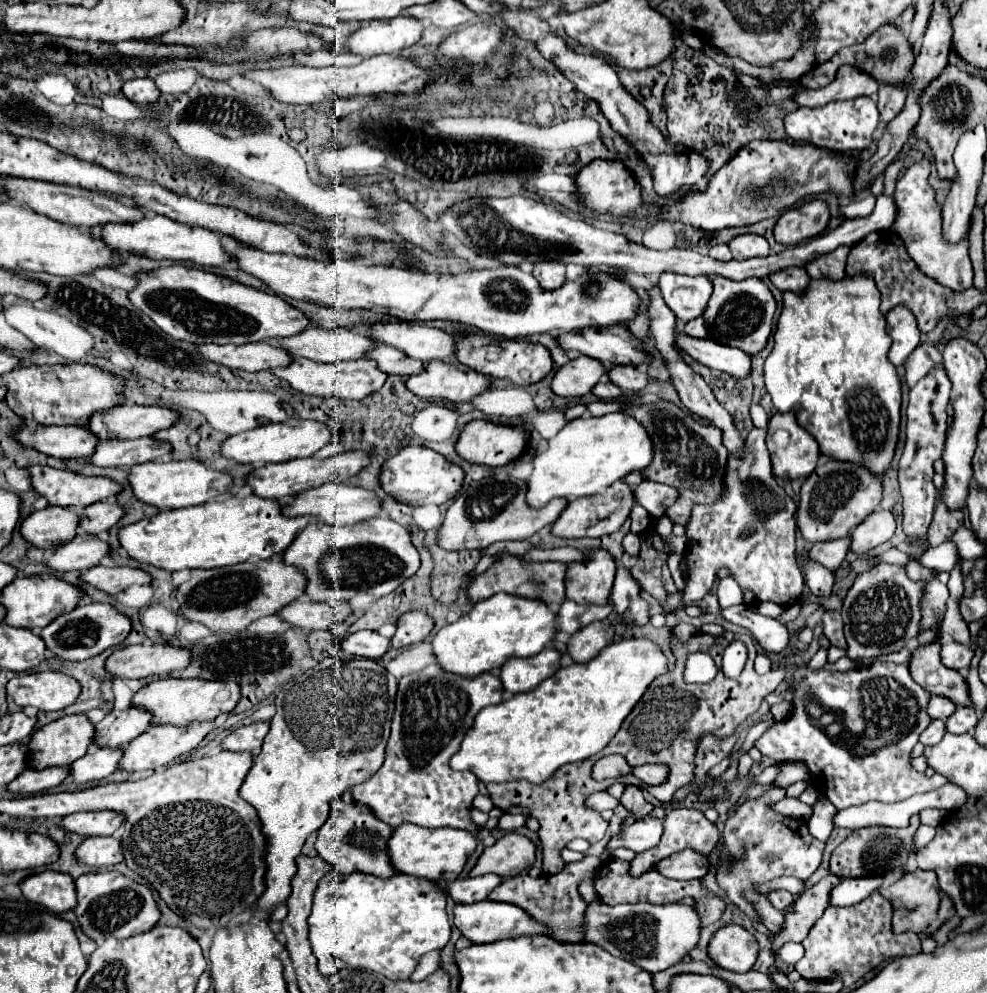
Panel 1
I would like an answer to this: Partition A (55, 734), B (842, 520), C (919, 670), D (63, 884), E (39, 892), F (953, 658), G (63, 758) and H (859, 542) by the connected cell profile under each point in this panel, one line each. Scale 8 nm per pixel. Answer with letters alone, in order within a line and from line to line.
A G
B
C
D E
F
H

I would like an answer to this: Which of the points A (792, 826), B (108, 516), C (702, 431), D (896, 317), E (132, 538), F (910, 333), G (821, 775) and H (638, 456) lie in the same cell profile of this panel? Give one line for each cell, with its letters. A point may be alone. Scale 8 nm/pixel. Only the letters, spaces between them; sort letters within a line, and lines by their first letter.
A
B
C
D F
E
G
H

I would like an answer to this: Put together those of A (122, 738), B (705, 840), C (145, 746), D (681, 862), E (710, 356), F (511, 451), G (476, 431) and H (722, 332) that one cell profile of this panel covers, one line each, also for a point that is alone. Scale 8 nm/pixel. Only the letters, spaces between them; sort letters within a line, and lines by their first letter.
A
B
C
D
E
F G
H

